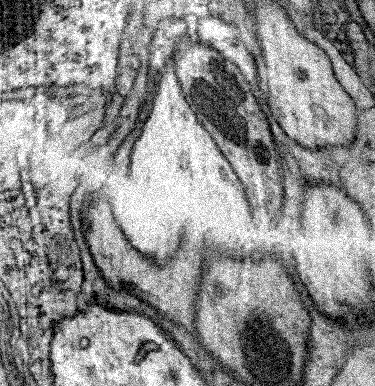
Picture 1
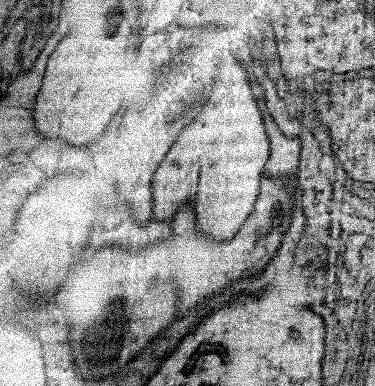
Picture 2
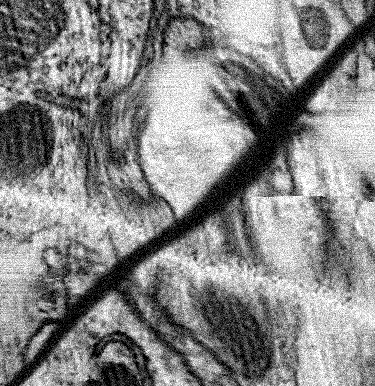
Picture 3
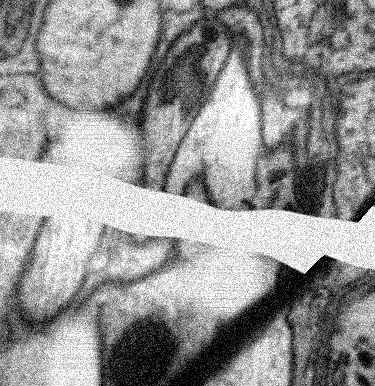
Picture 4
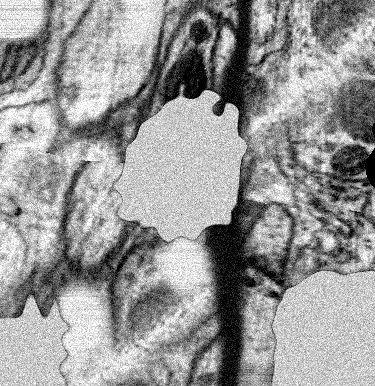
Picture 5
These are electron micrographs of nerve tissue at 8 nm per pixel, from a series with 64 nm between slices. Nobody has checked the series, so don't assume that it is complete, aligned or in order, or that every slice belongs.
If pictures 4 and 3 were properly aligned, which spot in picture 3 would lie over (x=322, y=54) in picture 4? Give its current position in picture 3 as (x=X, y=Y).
(x=102, y=74)

